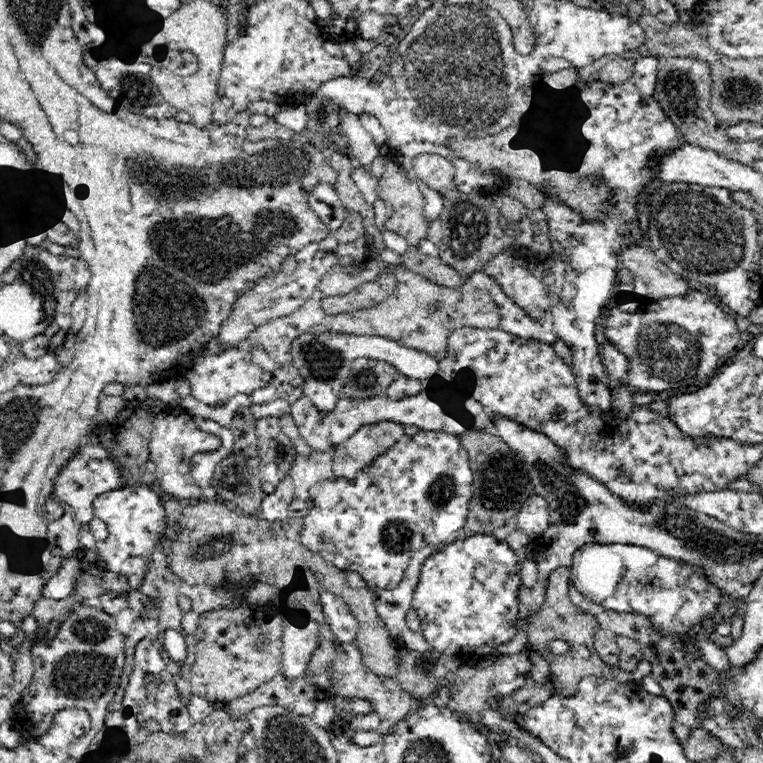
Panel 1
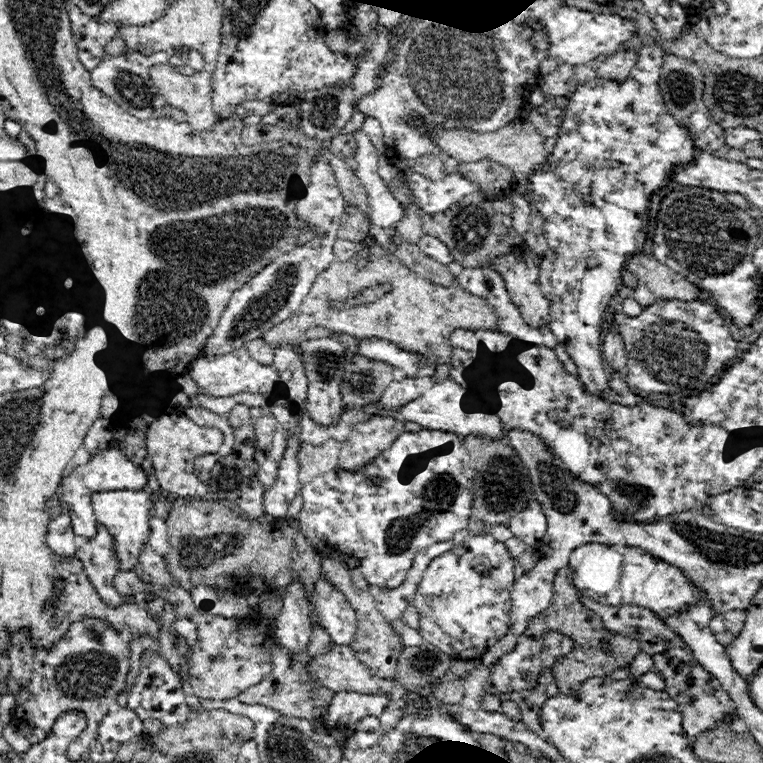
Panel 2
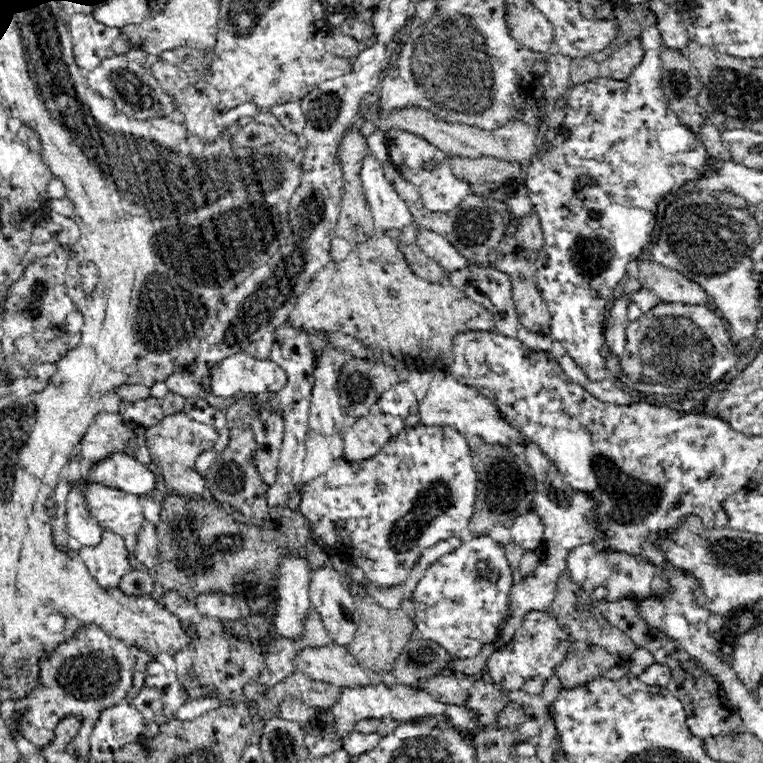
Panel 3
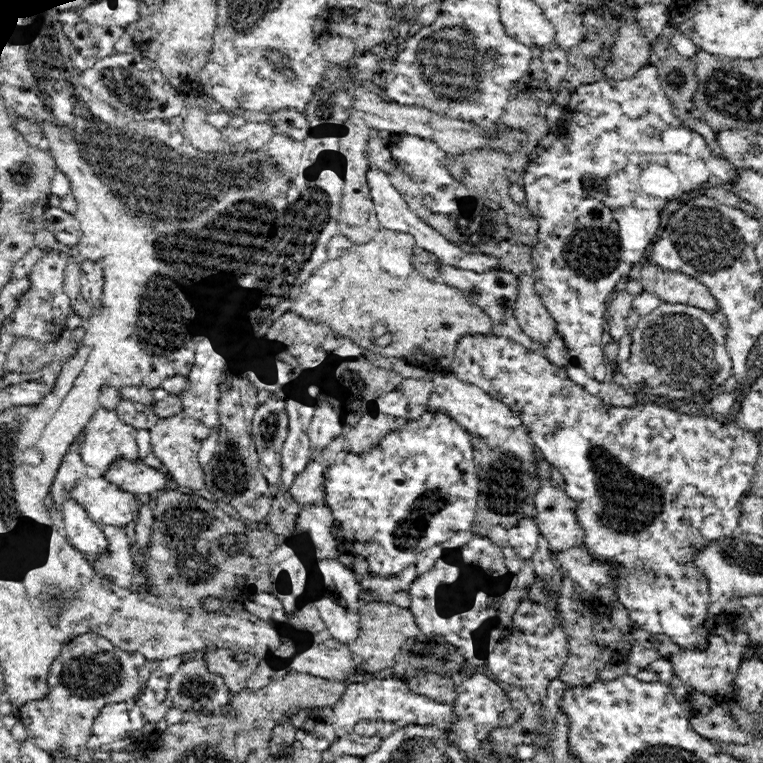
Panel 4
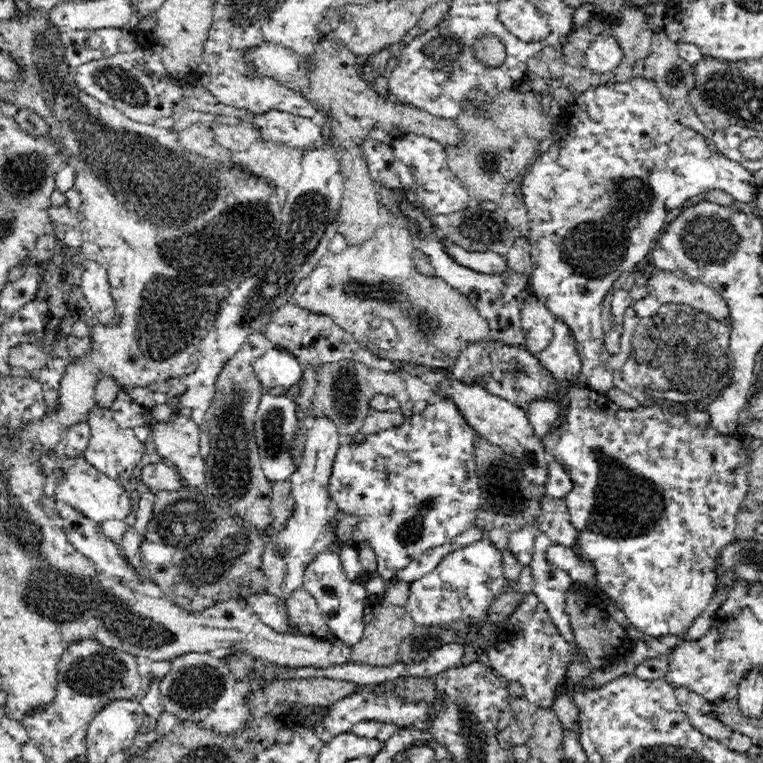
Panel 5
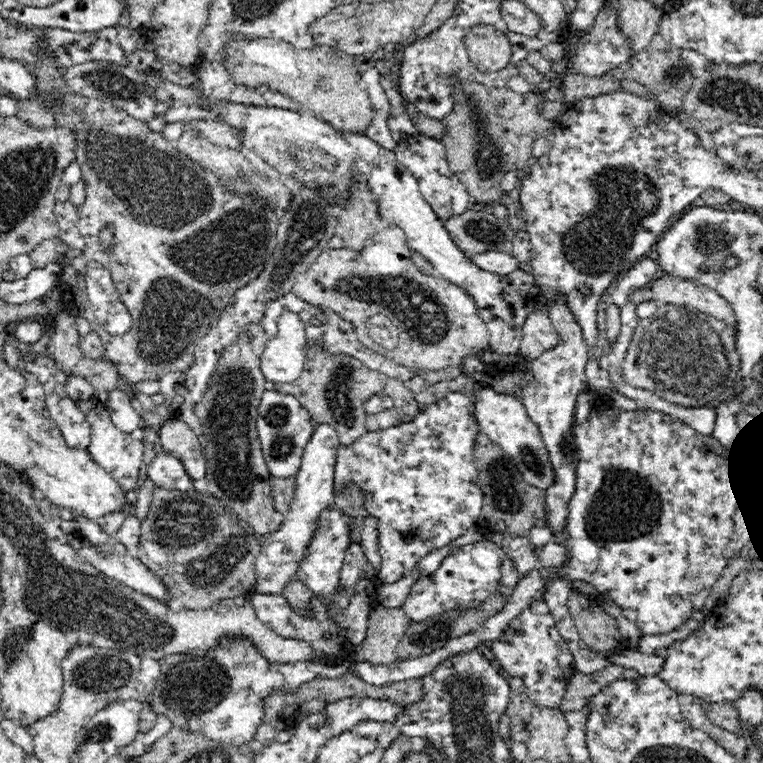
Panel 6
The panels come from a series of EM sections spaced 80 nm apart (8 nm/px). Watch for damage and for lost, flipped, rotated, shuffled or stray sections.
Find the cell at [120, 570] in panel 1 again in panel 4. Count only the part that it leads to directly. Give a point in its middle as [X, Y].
[109, 504]

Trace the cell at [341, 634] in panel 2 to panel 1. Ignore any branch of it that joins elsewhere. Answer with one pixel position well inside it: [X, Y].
[338, 614]

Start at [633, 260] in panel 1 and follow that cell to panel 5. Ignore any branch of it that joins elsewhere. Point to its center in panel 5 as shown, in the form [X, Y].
[668, 288]

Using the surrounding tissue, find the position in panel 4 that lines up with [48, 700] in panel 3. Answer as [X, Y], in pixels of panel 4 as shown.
[48, 700]

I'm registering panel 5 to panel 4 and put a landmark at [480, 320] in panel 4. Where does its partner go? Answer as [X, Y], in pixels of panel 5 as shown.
[480, 320]

